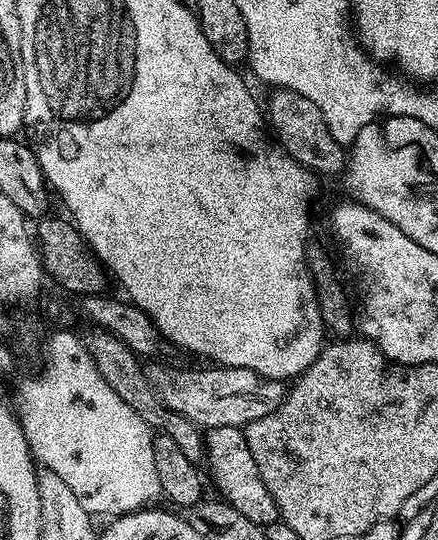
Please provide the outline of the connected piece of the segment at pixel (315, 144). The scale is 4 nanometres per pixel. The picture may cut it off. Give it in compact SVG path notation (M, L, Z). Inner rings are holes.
M274 89L271 94L268 125L276 134L277 144L315 175L341 174L346 168L348 153L343 145L336 143L332 131L328 131L328 123L324 123L320 107L316 107L312 99L304 99L304 95L291 89Z

